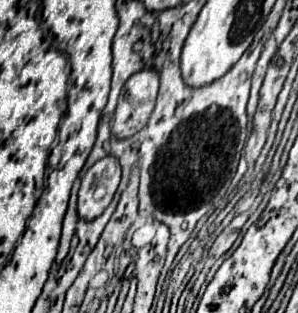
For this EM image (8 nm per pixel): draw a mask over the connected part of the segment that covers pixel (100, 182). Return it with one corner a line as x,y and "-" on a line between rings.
114,156
97,161
84,175
78,193
78,213
86,221
98,217
112,201
121,180
121,167

